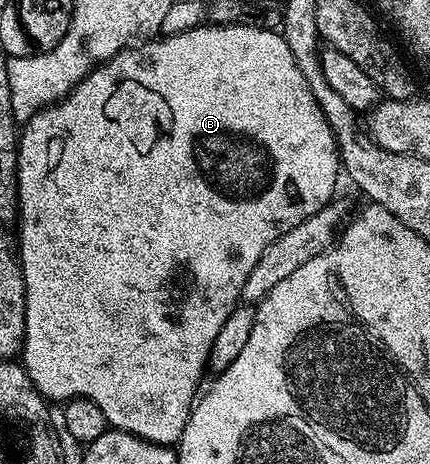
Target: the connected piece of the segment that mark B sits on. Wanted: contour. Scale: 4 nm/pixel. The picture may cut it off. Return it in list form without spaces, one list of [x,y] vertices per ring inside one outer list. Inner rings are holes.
[[[209,24],[207,27],[191,29],[185,33],[170,33],[161,36],[161,41],[148,39],[137,44],[131,49],[124,50],[116,57],[111,57],[103,65],[96,66],[92,72],[87,73],[82,80],[70,90],[63,101],[56,102],[46,109],[41,109],[27,124],[23,126],[18,137],[18,152],[16,155],[16,170],[18,171],[18,183],[20,184],[20,212],[18,214],[18,226],[20,225],[20,253],[18,252],[18,265],[24,278],[24,302],[26,303],[26,331],[24,332],[24,347],[22,350],[22,364],[28,373],[28,378],[34,383],[40,396],[49,402],[63,403],[74,397],[85,397],[98,407],[102,407],[102,415],[113,429],[121,429],[141,437],[147,441],[153,441],[156,445],[175,446],[180,440],[182,431],[188,422],[188,415],[192,412],[194,402],[197,400],[196,388],[200,380],[206,377],[208,368],[208,356],[210,347],[214,347],[214,339],[218,331],[222,331],[222,323],[232,314],[234,306],[241,300],[243,284],[247,276],[253,271],[262,253],[284,232],[297,227],[303,220],[309,219],[327,203],[333,200],[332,192],[336,189],[336,176],[341,176],[342,166],[336,143],[336,137],[328,126],[326,115],[321,111],[320,104],[314,99],[286,39],[275,29],[255,29],[254,27],[242,27],[241,25],[217,25]]]

